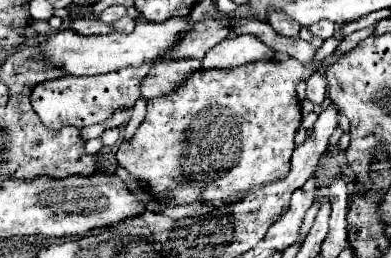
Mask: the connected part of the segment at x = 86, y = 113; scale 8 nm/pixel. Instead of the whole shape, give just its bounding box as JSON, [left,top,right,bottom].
[30,60,158,130]

